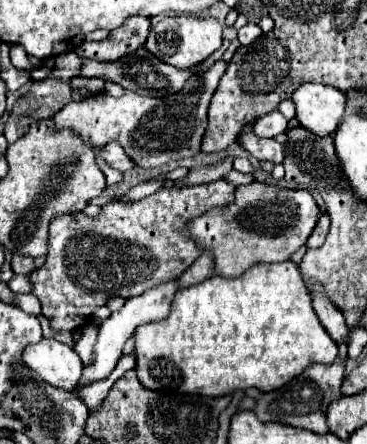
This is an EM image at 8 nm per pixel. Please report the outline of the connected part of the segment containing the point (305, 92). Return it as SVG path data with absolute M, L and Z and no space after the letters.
M303 84L291 98L297 106L299 126L317 136L329 136L337 130L345 110L345 92L325 84Z

